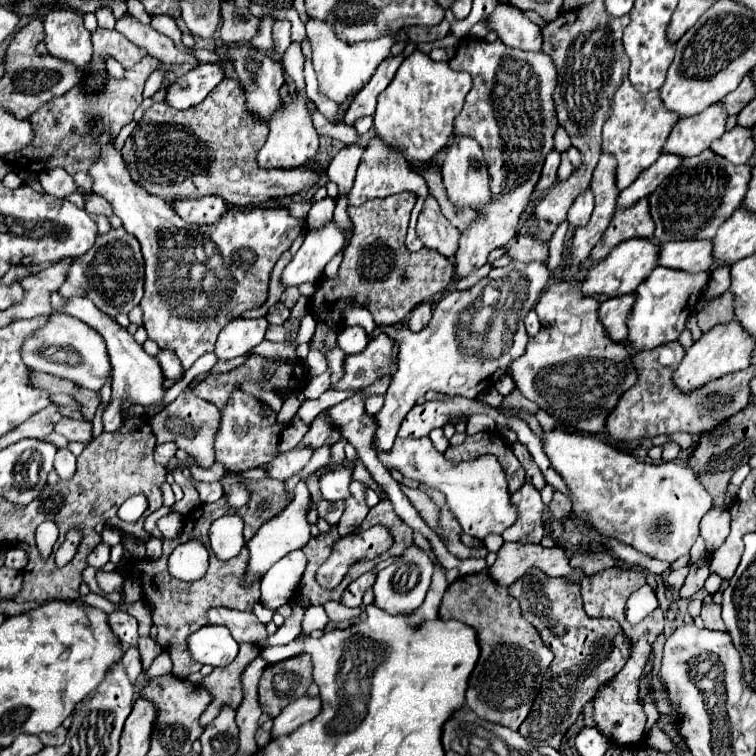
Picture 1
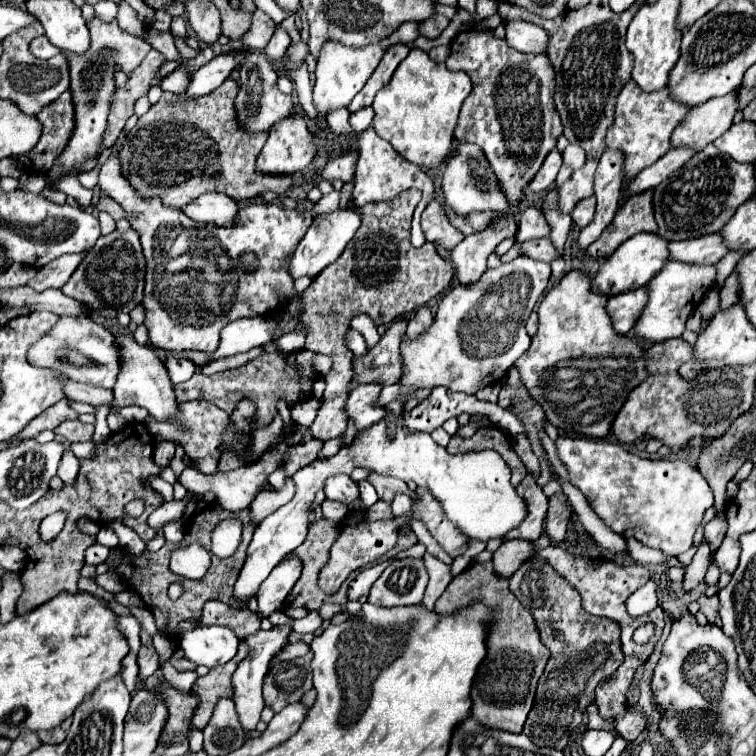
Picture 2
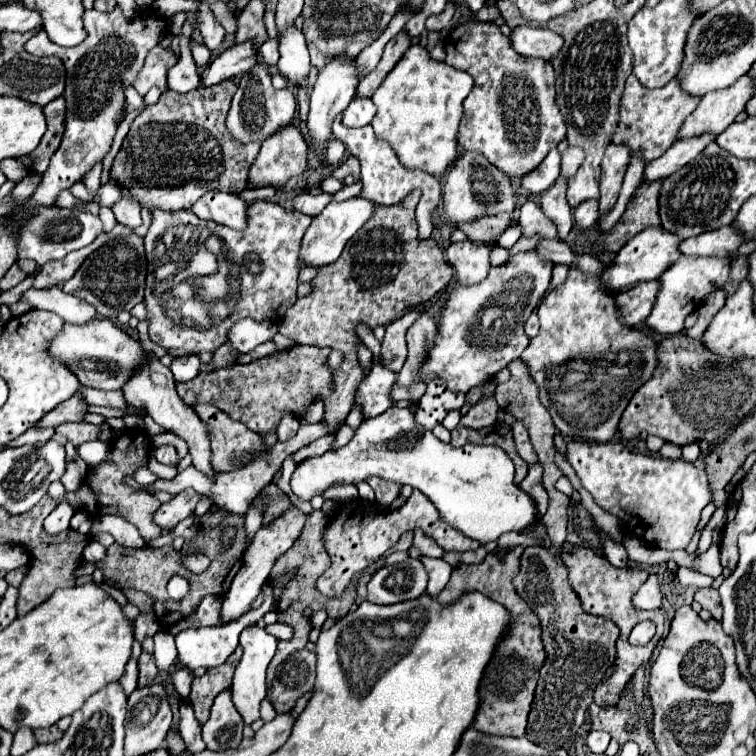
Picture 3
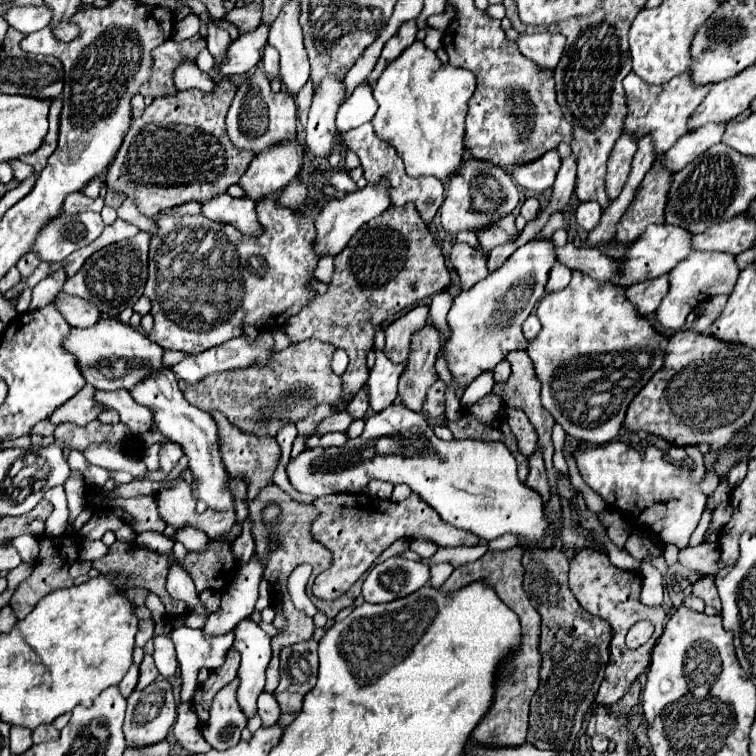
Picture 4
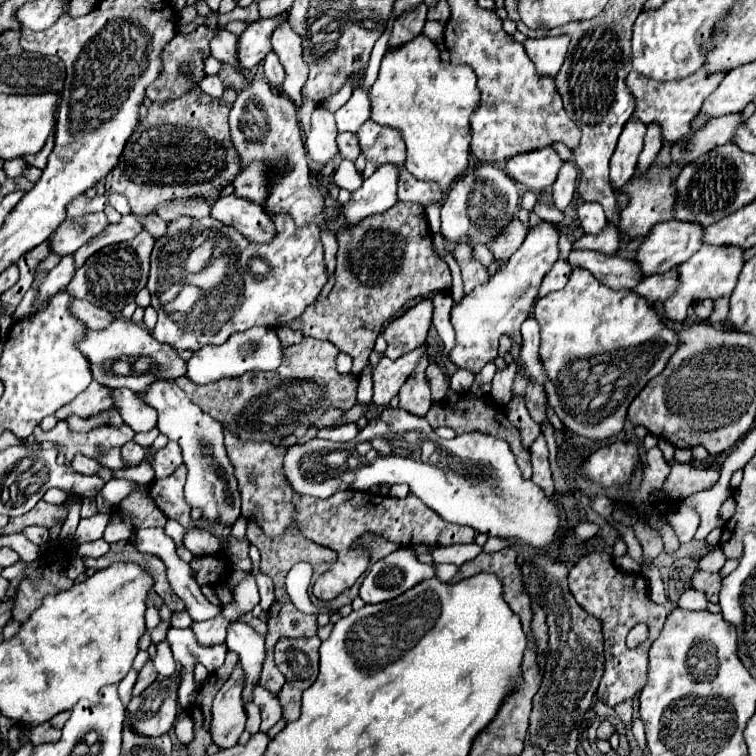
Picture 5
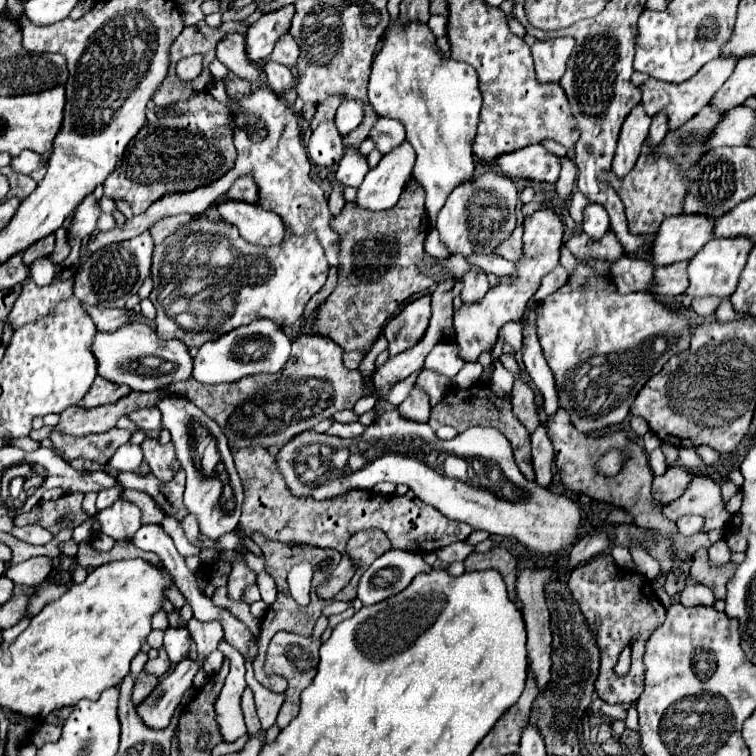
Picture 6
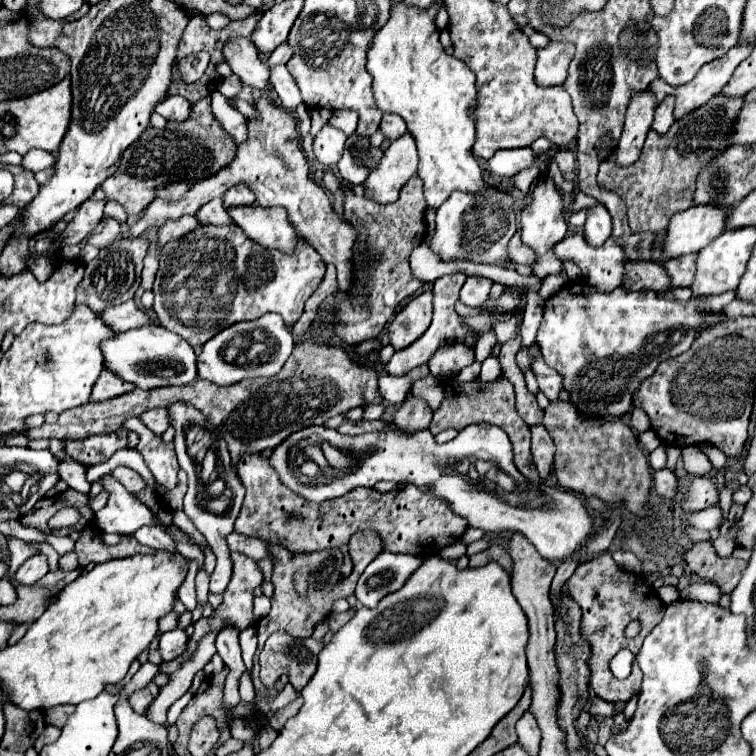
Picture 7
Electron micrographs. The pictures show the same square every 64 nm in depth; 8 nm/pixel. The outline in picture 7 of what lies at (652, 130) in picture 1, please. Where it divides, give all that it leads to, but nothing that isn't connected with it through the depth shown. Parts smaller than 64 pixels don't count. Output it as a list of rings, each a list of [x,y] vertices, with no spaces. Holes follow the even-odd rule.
[[[740,42],[738,46],[730,48],[730,52],[726,52],[722,58],[716,58],[708,64],[704,64],[698,74],[694,76],[694,80],[690,80],[684,86],[672,88],[670,84],[666,84],[664,80],[656,78],[652,82],[652,90],[658,96],[658,102],[662,102],[662,98],[666,94],[674,94],[676,96],[676,112],[674,116],[680,118],[684,116],[684,112],[690,112],[692,108],[698,108],[700,104],[708,102],[710,96],[714,96],[714,92],[720,92],[732,78],[736,66],[746,60],[746,56],[752,52],[754,42]]]

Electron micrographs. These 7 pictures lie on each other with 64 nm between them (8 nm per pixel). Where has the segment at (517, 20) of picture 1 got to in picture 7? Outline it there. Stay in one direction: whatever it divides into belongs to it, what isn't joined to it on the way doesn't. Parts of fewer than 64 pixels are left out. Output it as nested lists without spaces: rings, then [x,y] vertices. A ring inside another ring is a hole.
[[[550,42],[546,48],[538,48],[536,62],[536,84],[538,86],[560,86],[568,78],[568,66],[572,62],[574,48],[568,42]]]

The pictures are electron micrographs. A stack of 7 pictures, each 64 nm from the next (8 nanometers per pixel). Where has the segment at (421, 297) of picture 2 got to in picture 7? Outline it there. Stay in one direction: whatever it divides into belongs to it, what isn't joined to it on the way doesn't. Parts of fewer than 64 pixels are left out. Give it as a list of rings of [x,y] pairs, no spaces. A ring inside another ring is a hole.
[[[412,176],[394,204],[378,204],[364,196],[356,196],[346,184],[340,184],[344,194],[344,216],[358,228],[356,242],[356,284],[360,284],[360,296],[366,300],[336,300],[338,324],[336,332],[346,344],[360,344],[376,338],[386,322],[396,314],[400,302],[420,290],[424,284],[410,272],[410,252],[424,240],[424,184],[420,176]]]

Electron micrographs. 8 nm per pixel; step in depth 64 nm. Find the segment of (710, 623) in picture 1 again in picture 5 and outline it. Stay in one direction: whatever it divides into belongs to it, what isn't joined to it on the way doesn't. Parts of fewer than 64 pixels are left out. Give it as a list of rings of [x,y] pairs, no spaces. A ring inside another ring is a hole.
[[[698,568],[692,576],[692,586],[696,590],[706,592],[710,602],[718,602],[718,594],[722,588],[722,576],[720,576],[720,572],[704,572]]]

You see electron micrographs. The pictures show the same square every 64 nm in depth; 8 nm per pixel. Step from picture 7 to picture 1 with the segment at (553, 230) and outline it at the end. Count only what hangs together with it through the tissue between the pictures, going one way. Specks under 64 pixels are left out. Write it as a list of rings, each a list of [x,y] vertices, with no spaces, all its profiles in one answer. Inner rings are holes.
[[[512,260],[504,268],[492,268],[492,272],[486,278],[482,278],[478,284],[474,284],[470,290],[454,290],[448,296],[444,296],[438,302],[430,324],[424,330],[414,334],[408,328],[394,328],[392,338],[396,338],[400,346],[398,372],[390,382],[382,410],[376,414],[378,428],[374,436],[374,448],[380,450],[392,448],[404,416],[416,404],[416,400],[424,396],[428,390],[444,392],[450,396],[460,394],[468,398],[476,398],[478,394],[488,392],[498,382],[498,378],[508,372],[508,364],[524,354],[528,344],[524,318],[536,306],[540,294],[544,292],[544,286],[548,284],[548,278],[550,278],[550,270],[546,268],[546,264],[540,262],[518,264],[516,260]]]

